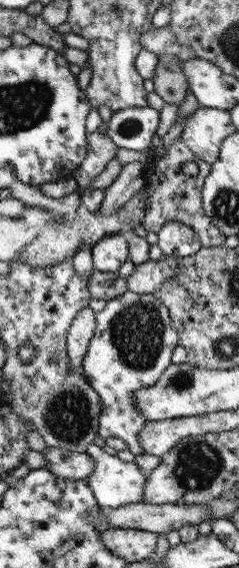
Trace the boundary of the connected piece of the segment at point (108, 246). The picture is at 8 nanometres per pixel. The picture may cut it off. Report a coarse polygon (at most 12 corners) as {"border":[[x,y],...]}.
{"border":[[107,235],[91,248],[93,268],[117,272],[129,260],[128,235]]}

